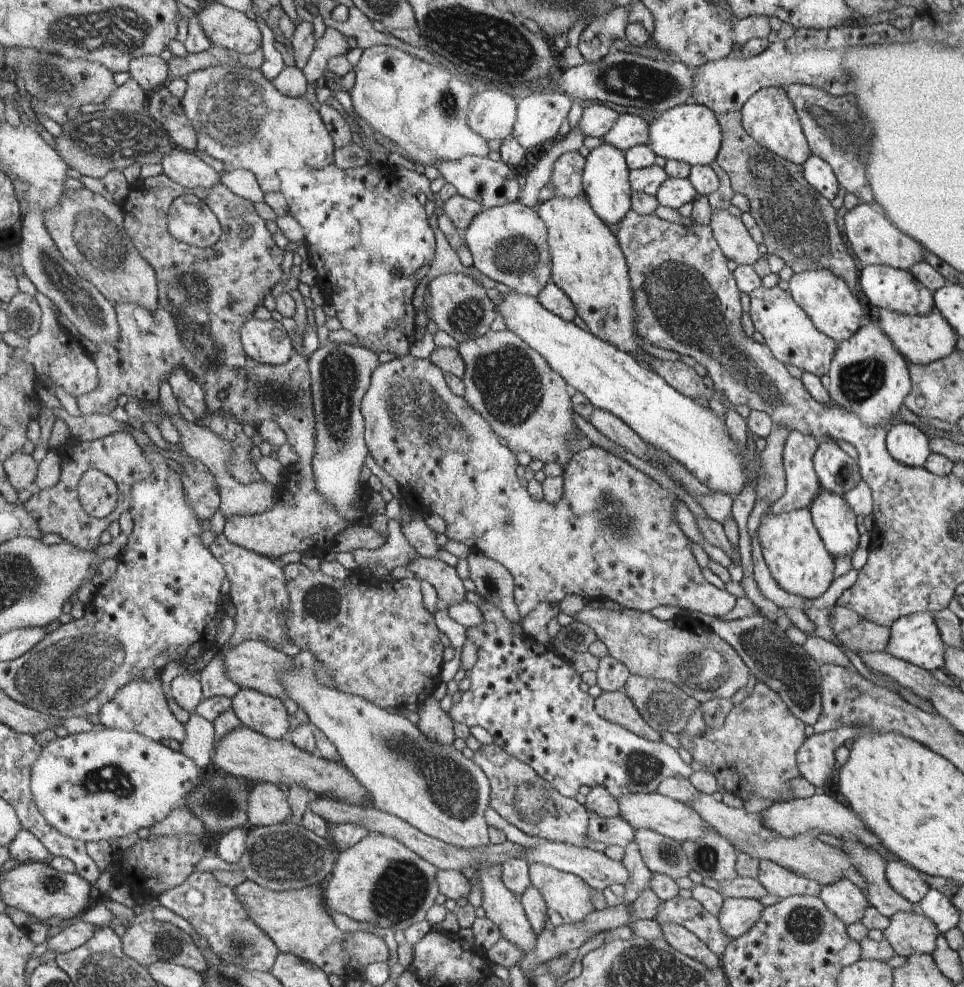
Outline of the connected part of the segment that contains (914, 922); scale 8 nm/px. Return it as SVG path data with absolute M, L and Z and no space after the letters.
M916 909L893 914L883 934L896 955L909 957L922 953L931 955L937 949L940 932L932 920Z

